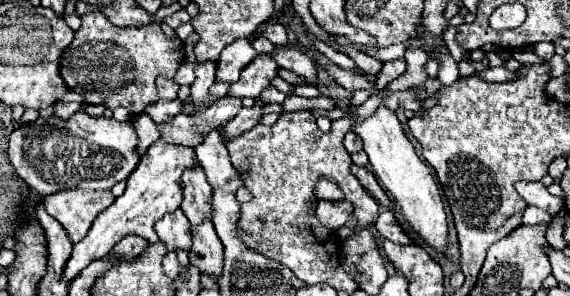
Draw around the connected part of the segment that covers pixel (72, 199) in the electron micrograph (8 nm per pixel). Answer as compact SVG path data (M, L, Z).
M67 189L44 197L43 202L49 215L53 215L69 233L73 243L81 241L87 235L93 219L113 203L111 191L83 191Z

